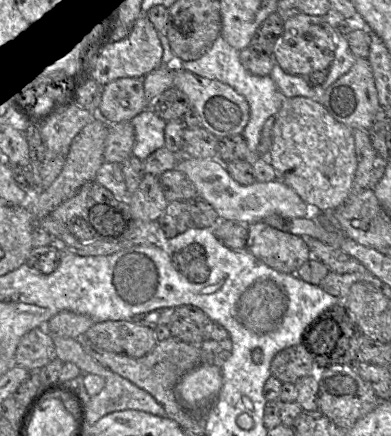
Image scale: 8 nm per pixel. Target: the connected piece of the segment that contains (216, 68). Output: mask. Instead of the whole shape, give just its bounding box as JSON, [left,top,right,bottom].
[165,34,319,159]

